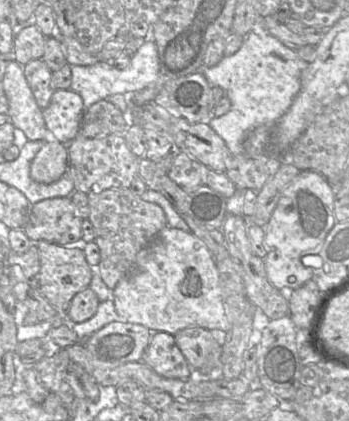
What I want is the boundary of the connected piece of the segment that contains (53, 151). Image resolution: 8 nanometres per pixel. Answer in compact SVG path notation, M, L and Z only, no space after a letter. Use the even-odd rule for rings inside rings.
M54 141L45 143L37 152L30 166L30 176L36 182L52 184L67 170L67 145Z

